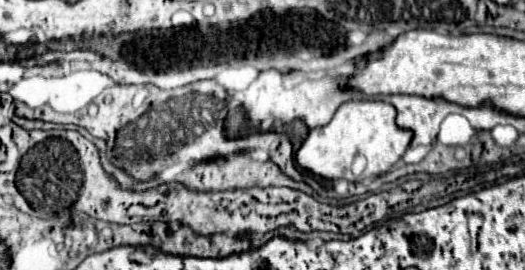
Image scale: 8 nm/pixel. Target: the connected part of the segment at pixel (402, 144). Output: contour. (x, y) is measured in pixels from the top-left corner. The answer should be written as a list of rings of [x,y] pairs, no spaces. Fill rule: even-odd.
[[[351,99],[337,109],[327,125],[309,131],[307,139],[295,153],[297,165],[325,179],[347,181],[361,181],[363,177],[387,173],[403,157],[413,139],[413,131],[397,127],[395,119],[395,107],[391,107],[389,103]],[[357,155],[363,155],[367,159],[367,165],[359,177],[353,173],[353,161]]]

